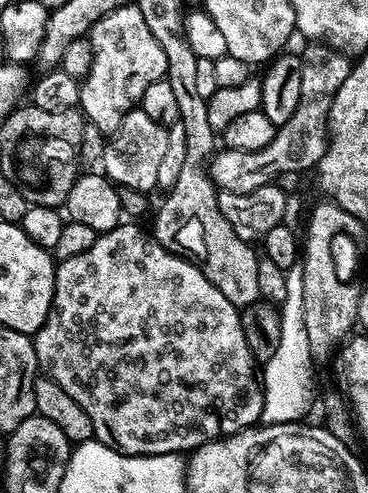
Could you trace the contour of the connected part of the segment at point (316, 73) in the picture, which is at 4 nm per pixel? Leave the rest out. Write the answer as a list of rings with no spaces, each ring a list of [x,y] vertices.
[[[309,43],[306,46],[305,53],[300,54],[303,65],[303,91],[299,99],[299,107],[295,107],[295,115],[291,115],[291,119],[287,119],[287,123],[278,128],[275,139],[271,139],[271,143],[267,143],[267,147],[263,147],[259,151],[235,151],[222,148],[220,151],[214,152],[208,162],[207,172],[218,190],[227,193],[254,193],[259,187],[276,182],[277,176],[283,171],[297,171],[304,174],[307,169],[312,170],[321,162],[321,156],[325,153],[327,144],[331,103],[335,99],[339,87],[343,87],[343,83],[349,77],[351,61],[346,54],[338,53],[330,45]]]

